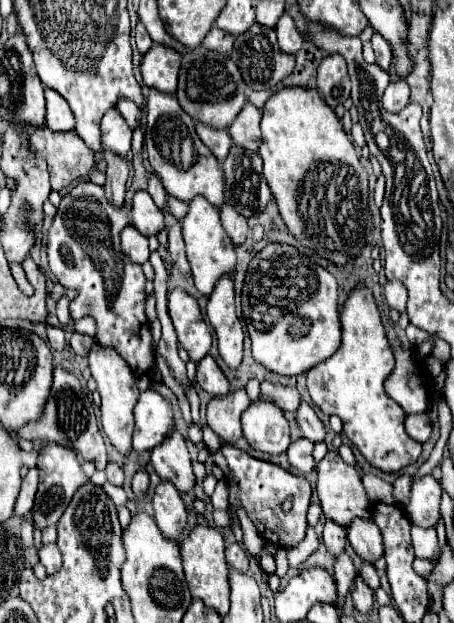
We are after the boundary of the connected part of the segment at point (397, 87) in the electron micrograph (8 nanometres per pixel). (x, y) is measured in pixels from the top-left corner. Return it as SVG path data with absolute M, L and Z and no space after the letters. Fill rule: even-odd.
M400 80L400 82L390 82L390 86L384 92L382 102L388 112L400 112L408 104L408 98L410 98L408 84L404 80Z

